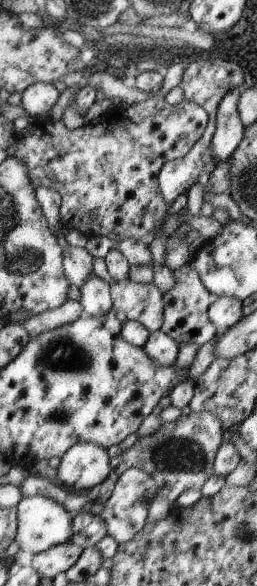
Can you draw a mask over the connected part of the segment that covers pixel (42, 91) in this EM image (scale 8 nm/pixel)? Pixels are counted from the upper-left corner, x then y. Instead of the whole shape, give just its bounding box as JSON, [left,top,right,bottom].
[21,83,59,119]

